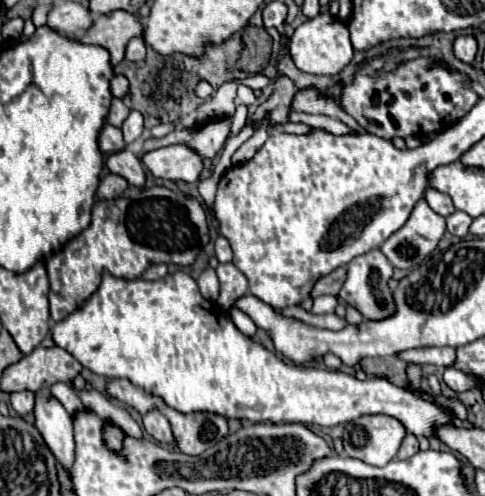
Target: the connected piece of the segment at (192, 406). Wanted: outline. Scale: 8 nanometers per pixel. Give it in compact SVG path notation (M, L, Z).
M184 271L168 273L158 281L126 281L104 275L98 291L90 295L82 307L52 325L52 339L92 373L108 379L130 379L134 385L162 397L166 405L182 413L208 411L226 419L248 419L252 423L316 423L322 427L348 423L366 413L380 413L398 419L406 431L416 437L432 437L432 427L452 421L450 415L436 405L414 397L404 387L396 387L386 379L360 381L342 371L286 365L272 351L242 335L226 311L218 303L206 301L198 291L196 281Z

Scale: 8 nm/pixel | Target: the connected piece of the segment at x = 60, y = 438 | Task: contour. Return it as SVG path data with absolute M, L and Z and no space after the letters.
M36 393L34 405L36 429L42 433L46 445L66 469L74 463L74 435L72 435L72 415L62 407L62 403L52 393Z

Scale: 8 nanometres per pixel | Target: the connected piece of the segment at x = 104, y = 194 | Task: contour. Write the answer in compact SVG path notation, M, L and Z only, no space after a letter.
M106 175L98 187L98 199L116 199L128 189L128 181L120 175Z

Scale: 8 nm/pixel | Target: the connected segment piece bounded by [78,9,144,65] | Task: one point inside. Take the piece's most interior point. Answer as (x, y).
(113, 30)

